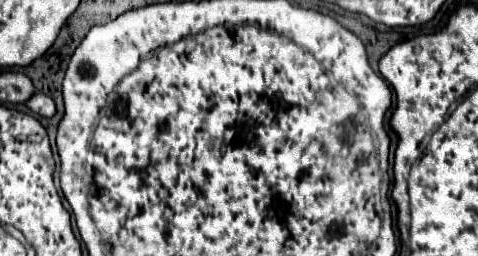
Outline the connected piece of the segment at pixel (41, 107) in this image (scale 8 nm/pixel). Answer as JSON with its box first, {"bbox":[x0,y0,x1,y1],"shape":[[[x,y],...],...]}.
{"bbox":[26,92,56,116],"shape":[[[34,92],[28,100],[26,100],[26,106],[32,110],[32,112],[36,112],[36,114],[40,114],[40,116],[54,116],[54,112],[56,112],[56,106],[54,106],[54,100],[50,98],[50,96],[46,96],[46,94],[42,94],[42,92]]]}

